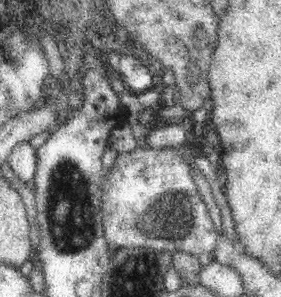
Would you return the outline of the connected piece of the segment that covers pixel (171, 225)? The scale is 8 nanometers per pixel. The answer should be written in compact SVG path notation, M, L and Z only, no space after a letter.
M139 144L135 151L119 154L106 174L102 183L102 192L101 215L104 234L108 243L111 243L111 249L148 247L171 254L184 251L191 255L209 253L213 256L217 247L218 233L213 228L209 209L193 182L191 166L183 157L180 147L150 149Z

